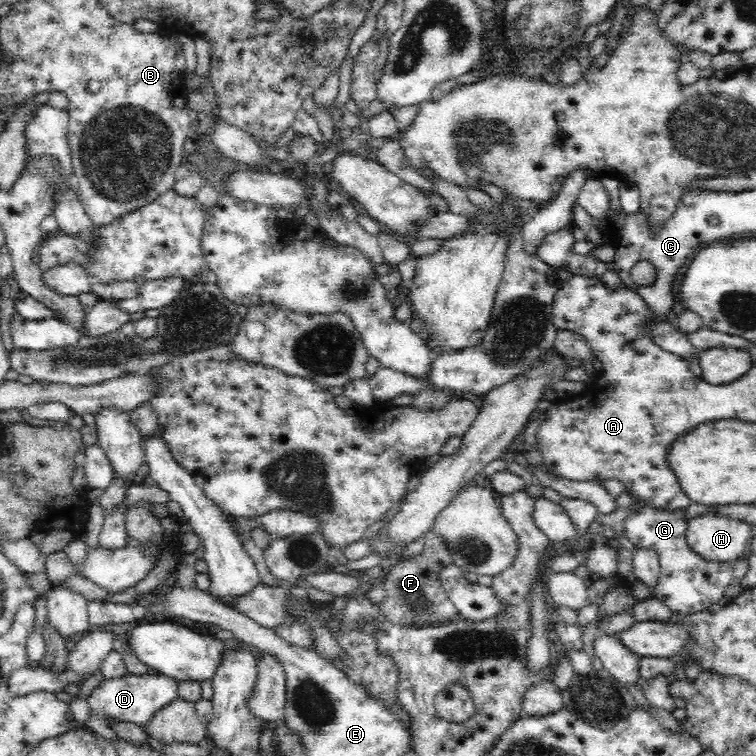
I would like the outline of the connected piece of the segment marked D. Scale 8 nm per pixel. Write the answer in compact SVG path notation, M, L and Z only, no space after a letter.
M126 673L120 678L104 680L85 698L88 703L88 714L100 716L110 728L116 723L134 723L144 728L145 724L172 700L176 700L179 681L176 679L146 673L144 676L134 676Z

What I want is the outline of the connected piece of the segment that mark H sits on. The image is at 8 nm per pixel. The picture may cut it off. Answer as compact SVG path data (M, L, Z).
M722 512L706 513L689 520L686 529L688 545L692 551L706 560L736 562L745 558L754 536L754 527L735 517L724 516Z

